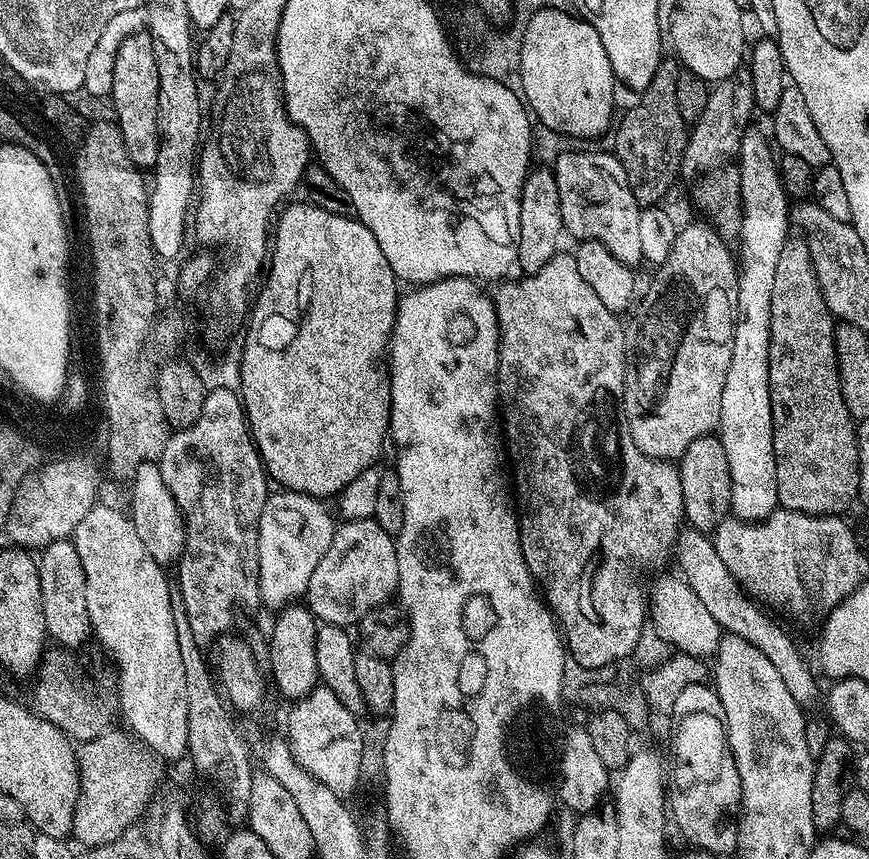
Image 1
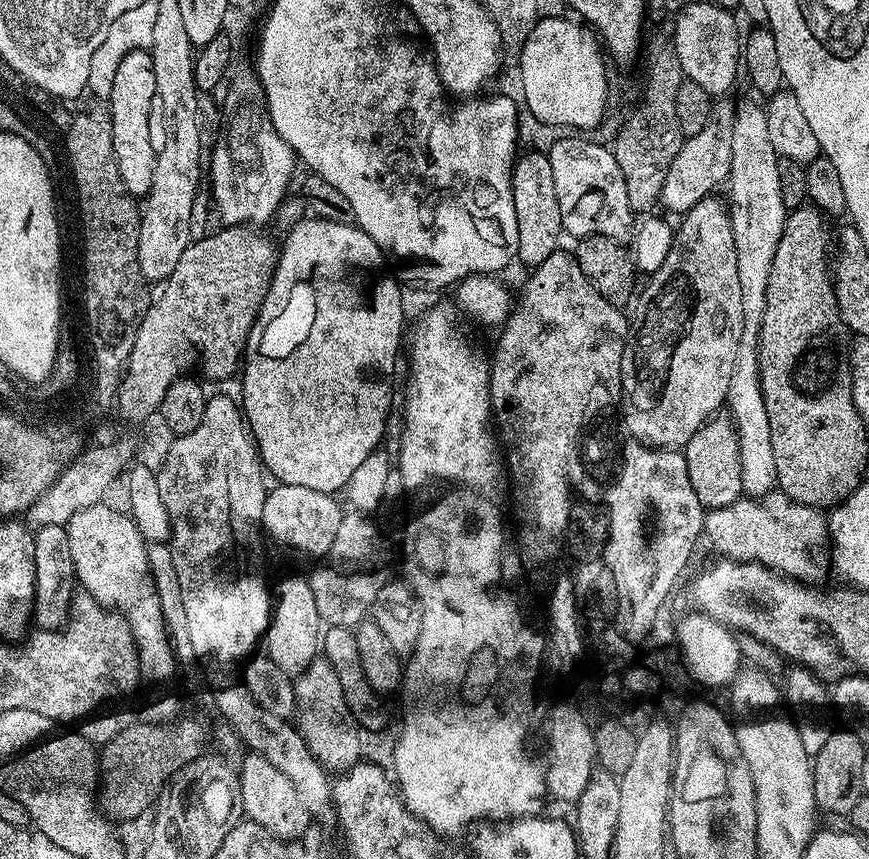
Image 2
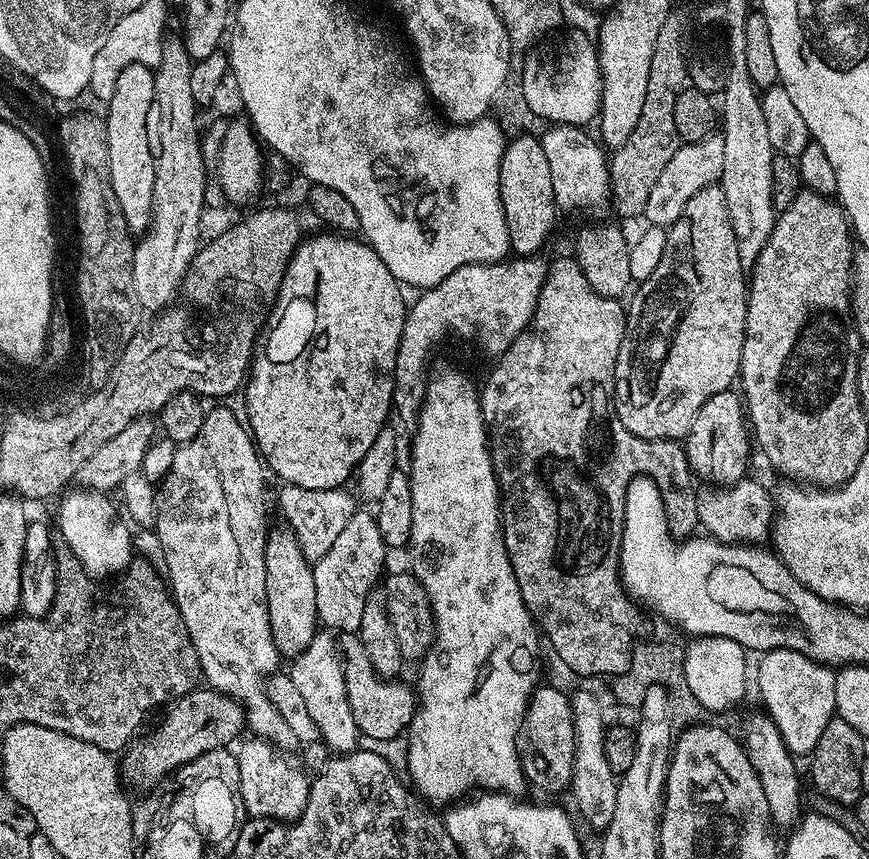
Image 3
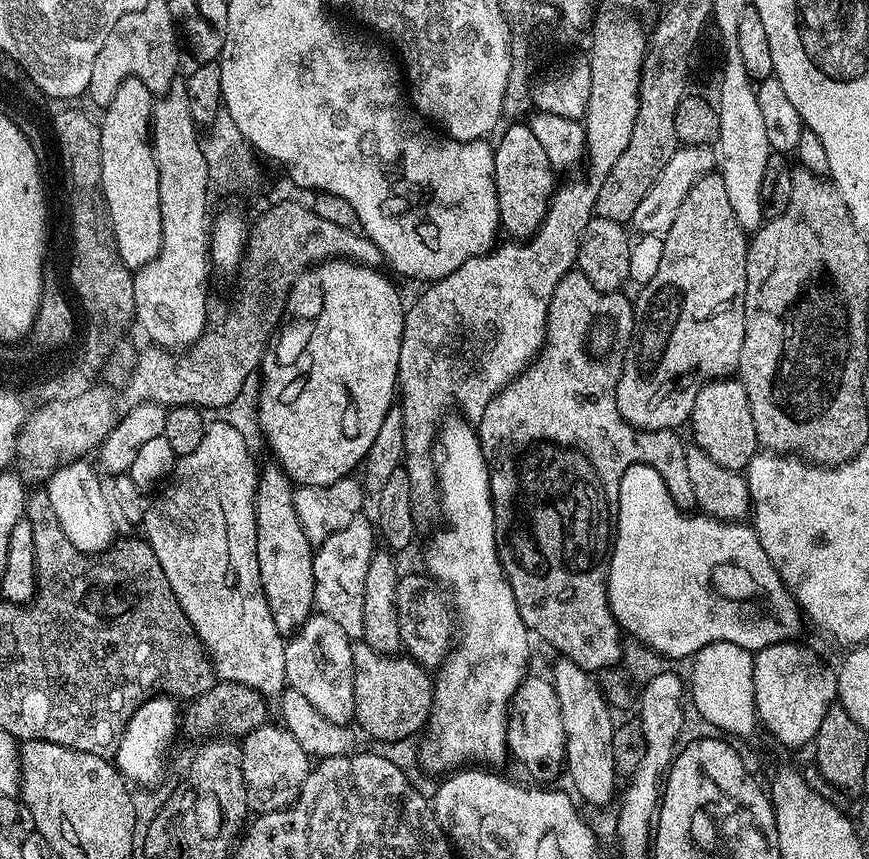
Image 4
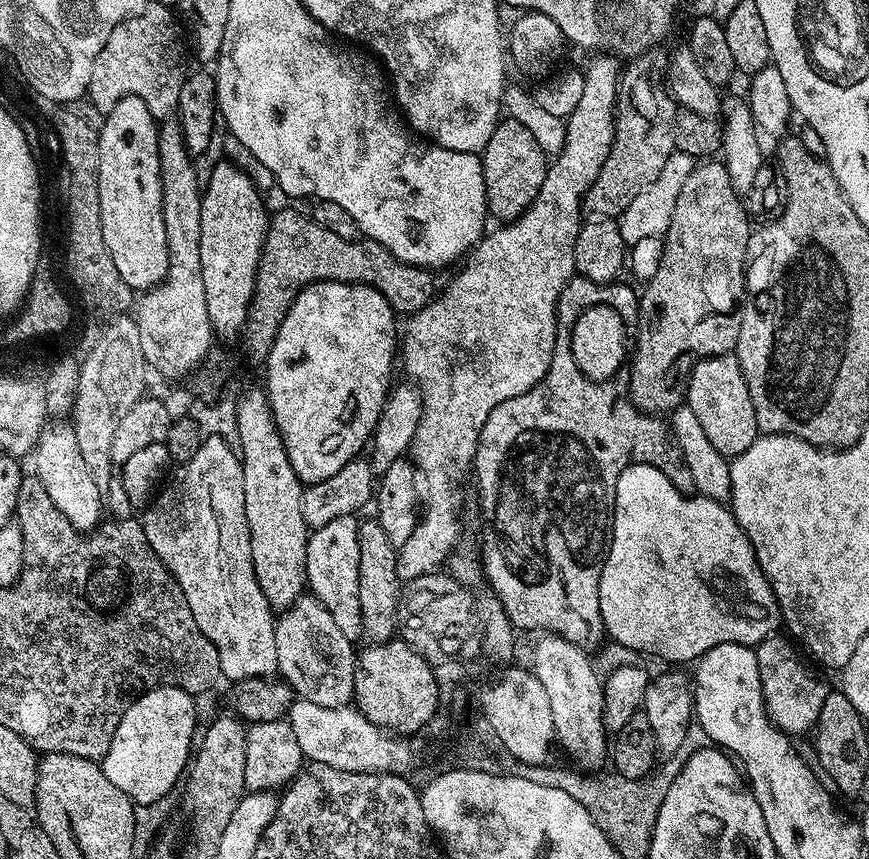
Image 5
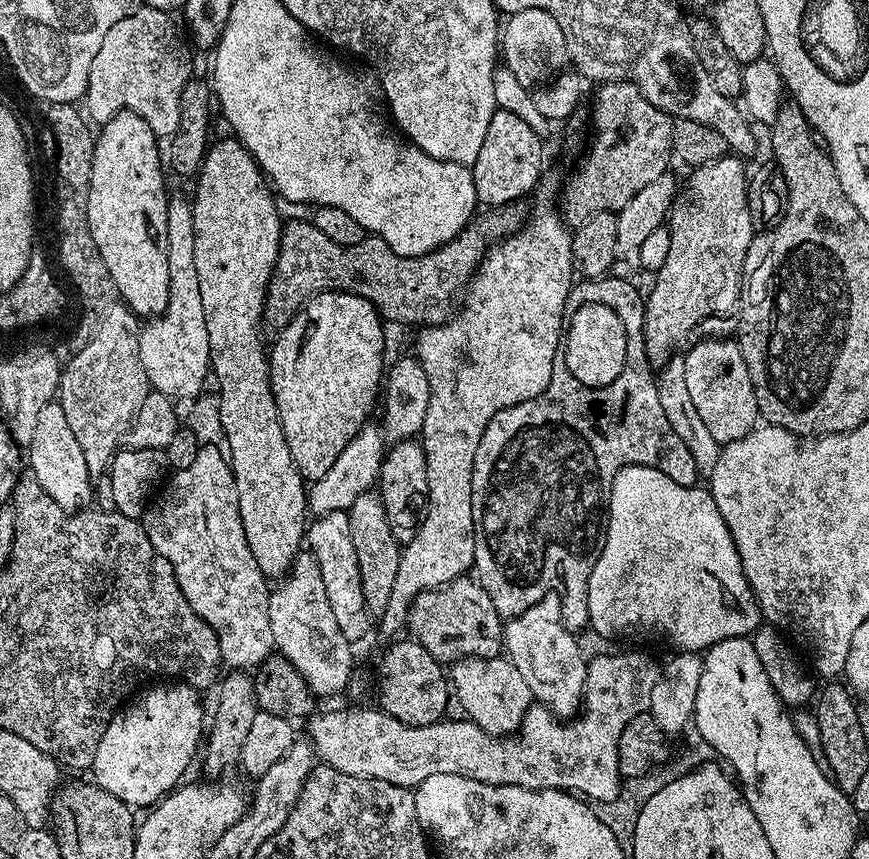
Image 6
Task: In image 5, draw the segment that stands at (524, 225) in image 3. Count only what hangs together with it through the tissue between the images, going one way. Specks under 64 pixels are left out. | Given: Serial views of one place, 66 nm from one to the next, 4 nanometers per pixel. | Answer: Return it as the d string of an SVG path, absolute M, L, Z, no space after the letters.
M512 117L501 119L481 155L489 215L511 222L523 215L537 197L547 172L548 158L530 130Z

